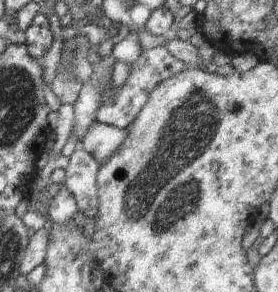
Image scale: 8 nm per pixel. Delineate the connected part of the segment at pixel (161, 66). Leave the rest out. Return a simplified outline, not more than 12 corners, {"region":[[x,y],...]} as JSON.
{"region":[[165,46],[142,51],[96,121],[126,128],[157,84],[187,68]]}

